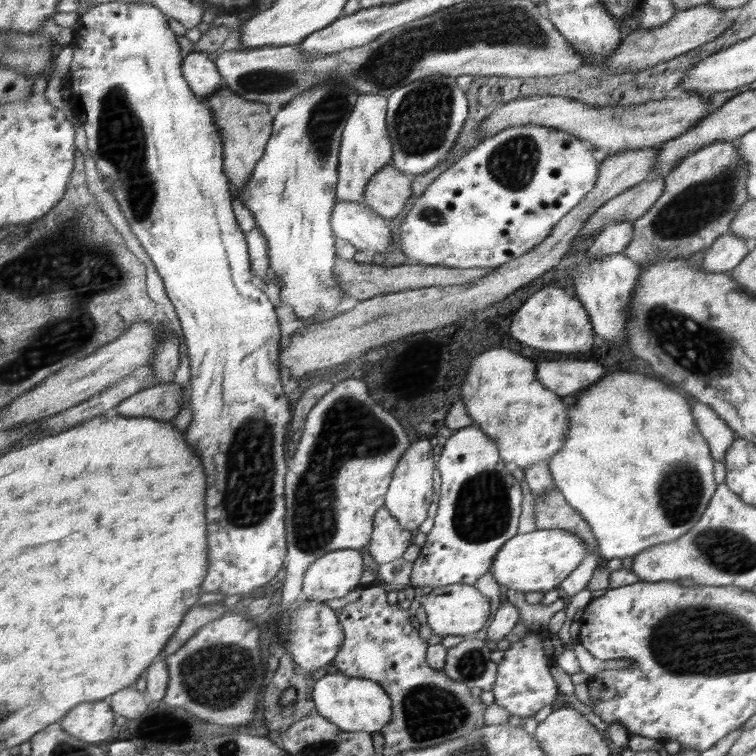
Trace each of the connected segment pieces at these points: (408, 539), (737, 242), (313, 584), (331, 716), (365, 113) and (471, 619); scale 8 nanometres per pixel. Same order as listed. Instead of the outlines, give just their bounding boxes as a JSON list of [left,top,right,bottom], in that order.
[[368,507,412,564],[697,230,749,273],[301,549,364,602],[312,673,392,732],[339,94,394,202],[422,583,490,637]]

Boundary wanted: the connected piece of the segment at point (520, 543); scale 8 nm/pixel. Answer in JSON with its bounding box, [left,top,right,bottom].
[491,529,586,592]

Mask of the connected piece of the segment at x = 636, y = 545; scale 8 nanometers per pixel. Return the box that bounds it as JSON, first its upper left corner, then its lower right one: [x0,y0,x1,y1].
[547,372,717,561]

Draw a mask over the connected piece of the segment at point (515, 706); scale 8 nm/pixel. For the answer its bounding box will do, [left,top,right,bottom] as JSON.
[492,630,558,720]

